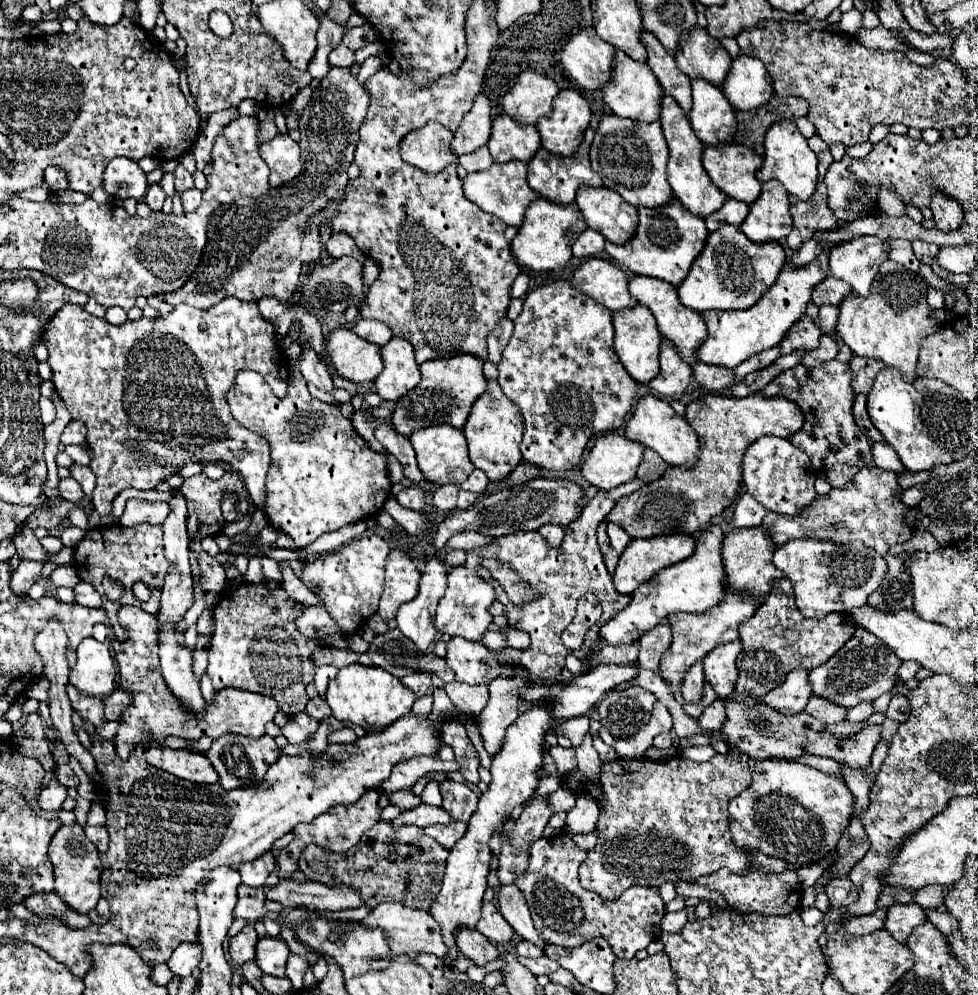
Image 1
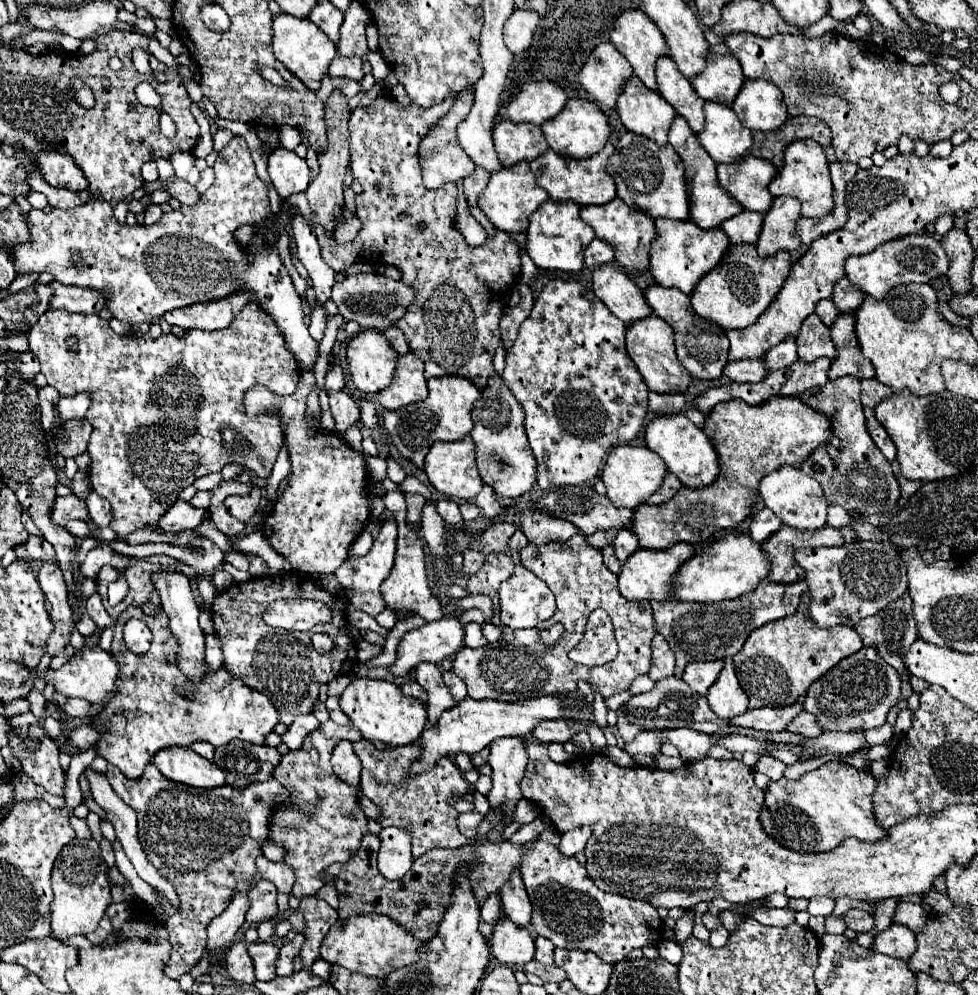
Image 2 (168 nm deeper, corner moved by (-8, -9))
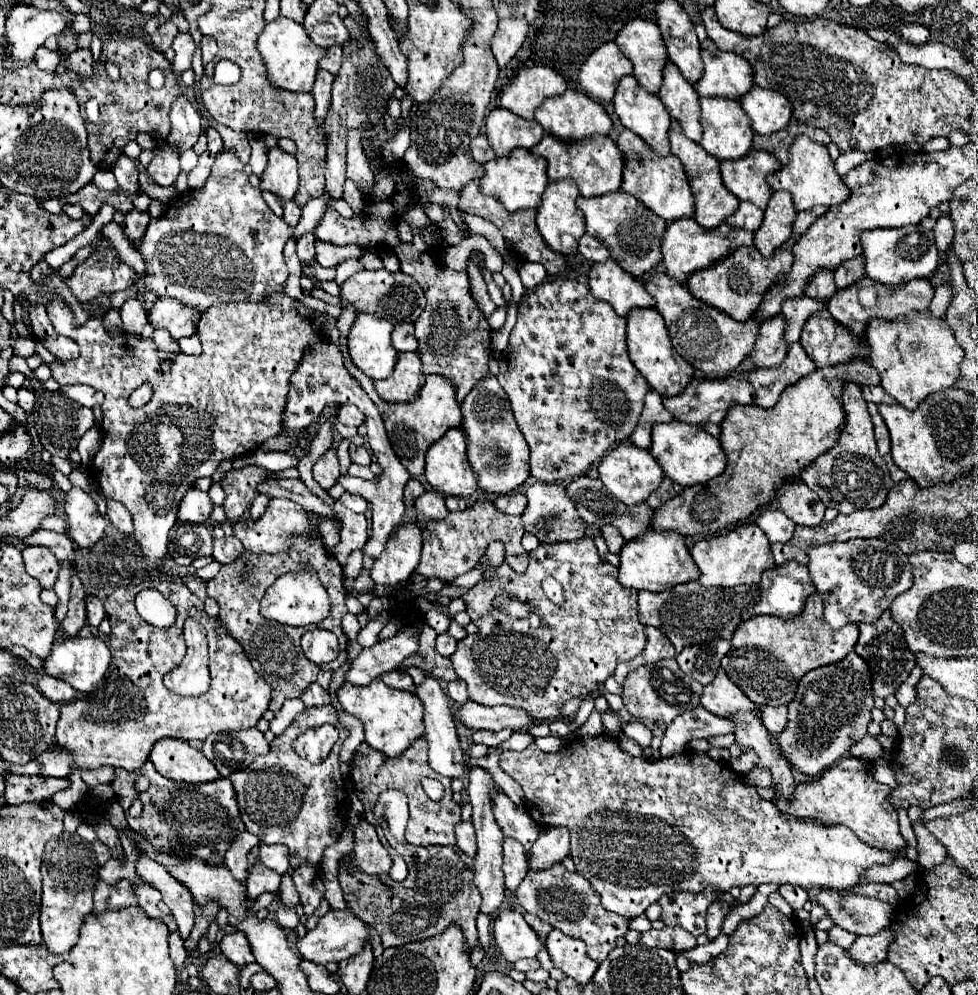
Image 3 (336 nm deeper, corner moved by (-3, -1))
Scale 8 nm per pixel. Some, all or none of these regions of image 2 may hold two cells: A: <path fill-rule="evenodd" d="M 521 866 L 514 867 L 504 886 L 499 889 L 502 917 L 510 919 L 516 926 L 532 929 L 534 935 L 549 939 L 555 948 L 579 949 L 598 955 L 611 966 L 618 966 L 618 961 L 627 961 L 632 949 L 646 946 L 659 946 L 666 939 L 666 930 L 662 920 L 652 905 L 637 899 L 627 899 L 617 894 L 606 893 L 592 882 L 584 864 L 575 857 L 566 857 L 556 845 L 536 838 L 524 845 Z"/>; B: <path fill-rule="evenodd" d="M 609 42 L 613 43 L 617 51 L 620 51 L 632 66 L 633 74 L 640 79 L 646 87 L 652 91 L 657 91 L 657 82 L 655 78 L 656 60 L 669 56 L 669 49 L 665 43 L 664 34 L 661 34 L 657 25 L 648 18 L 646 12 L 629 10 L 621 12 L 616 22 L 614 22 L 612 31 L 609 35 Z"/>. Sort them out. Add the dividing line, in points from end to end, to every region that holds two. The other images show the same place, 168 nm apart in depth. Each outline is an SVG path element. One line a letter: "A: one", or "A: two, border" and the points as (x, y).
A: two, border (519, 866), (525, 891), (531, 905), (530, 927)
B: one

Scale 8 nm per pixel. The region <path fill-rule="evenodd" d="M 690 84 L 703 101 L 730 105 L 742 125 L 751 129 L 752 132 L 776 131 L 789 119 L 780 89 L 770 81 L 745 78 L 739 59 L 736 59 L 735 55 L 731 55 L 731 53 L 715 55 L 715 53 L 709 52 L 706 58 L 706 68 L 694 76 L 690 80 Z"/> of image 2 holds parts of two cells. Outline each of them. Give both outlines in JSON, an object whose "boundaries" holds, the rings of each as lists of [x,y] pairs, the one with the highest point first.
{"boundaries":[[[[709,52],[706,68],[694,76],[690,84],[703,101],[731,106],[746,81],[740,61],[735,55],[715,55]]],[[[747,79],[731,108],[752,132],[776,131],[789,119],[780,89],[762,79]]]]}

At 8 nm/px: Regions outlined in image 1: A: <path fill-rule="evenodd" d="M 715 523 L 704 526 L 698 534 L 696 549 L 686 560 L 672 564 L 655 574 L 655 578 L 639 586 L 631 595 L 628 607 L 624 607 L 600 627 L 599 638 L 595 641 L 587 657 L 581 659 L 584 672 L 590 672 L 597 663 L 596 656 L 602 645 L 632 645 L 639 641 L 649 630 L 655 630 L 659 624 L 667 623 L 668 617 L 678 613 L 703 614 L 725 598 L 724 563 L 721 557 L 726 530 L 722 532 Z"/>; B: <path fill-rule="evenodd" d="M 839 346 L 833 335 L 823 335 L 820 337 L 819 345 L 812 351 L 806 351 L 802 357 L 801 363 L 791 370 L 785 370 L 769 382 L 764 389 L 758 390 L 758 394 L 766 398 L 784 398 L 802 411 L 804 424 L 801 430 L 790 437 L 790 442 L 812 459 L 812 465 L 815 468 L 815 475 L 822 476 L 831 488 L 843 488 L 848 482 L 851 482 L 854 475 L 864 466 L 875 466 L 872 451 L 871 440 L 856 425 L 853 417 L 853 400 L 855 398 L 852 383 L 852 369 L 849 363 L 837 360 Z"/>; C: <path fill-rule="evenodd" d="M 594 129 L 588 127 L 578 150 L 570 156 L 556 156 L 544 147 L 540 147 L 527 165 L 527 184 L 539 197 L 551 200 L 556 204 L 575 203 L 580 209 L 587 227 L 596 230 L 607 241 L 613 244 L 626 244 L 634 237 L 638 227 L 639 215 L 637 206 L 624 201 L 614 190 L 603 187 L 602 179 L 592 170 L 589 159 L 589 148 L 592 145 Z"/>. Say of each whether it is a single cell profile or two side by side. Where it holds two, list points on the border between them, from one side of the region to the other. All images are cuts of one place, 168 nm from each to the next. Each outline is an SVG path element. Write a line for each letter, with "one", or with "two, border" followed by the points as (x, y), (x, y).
A: one
B: two, border (836, 358), (833, 357), (823, 361), (817, 366), (800, 363)
C: two, border (602, 186), (581, 185), (575, 193), (575, 202)

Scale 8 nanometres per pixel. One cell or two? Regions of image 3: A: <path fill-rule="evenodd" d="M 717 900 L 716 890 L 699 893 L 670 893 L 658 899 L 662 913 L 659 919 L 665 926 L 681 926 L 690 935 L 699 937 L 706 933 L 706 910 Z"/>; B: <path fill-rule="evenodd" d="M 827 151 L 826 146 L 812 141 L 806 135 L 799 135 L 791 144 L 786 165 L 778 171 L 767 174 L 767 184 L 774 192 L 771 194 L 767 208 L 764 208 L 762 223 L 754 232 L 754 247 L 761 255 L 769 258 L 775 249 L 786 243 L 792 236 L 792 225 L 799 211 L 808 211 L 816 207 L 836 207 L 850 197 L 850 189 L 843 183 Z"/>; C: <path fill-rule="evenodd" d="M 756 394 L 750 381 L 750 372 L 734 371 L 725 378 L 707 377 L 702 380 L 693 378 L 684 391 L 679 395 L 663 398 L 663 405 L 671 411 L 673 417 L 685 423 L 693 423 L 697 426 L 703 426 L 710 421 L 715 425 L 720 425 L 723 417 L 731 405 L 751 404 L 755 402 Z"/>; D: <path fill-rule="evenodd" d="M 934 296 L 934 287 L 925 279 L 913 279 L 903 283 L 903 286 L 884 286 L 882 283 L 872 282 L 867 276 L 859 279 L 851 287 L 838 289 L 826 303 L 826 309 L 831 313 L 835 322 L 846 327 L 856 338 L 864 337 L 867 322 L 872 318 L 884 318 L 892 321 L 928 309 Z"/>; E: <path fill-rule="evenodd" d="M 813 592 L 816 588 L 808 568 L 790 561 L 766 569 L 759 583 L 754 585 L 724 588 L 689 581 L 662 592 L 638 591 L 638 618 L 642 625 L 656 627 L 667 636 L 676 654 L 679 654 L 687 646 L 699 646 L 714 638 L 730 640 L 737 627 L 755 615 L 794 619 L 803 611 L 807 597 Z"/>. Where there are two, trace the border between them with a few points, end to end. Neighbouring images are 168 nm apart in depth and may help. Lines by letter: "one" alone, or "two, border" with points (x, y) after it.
A: one
B: two, border (774, 191), (779, 189), (786, 190), (792, 197), (792, 203), (798, 211)
C: one
D: one
E: one

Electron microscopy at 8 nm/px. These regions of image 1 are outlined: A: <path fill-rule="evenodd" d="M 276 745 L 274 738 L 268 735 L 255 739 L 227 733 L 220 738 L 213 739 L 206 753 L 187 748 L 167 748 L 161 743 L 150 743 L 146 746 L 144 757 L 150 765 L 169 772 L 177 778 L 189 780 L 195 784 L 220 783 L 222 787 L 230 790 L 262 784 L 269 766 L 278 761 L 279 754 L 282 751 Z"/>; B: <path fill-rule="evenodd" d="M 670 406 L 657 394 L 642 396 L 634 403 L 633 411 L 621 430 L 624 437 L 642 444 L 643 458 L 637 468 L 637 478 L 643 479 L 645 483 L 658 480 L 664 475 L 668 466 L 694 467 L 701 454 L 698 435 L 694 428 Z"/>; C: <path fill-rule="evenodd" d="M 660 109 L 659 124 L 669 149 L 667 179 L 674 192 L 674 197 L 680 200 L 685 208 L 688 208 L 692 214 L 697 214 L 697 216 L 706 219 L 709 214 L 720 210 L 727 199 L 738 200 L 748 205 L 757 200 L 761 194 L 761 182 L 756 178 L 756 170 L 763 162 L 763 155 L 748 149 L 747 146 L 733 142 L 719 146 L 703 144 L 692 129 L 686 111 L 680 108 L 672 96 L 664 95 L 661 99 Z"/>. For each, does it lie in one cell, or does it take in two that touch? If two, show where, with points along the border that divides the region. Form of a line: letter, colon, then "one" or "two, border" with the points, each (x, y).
A: two, border (205, 753), (204, 755), (215, 770), (219, 782)
B: two, border (643, 447), (647, 446), (653, 449), (669, 465)
C: two, border (705, 145), (701, 154), (703, 169), (709, 179), (727, 198)

